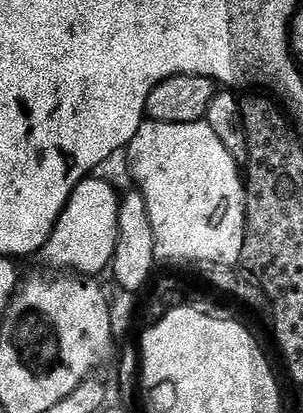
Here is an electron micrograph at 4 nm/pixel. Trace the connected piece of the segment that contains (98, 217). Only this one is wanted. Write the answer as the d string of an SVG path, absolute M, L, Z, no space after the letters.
M89 175L84 180L76 184L76 190L70 195L62 215L54 223L52 234L48 236L48 242L44 244L42 258L48 265L53 265L53 270L67 271L72 275L100 275L100 273L109 268L114 259L116 244L120 241L120 232L118 231L118 211L122 197L108 181L103 181L100 175Z

